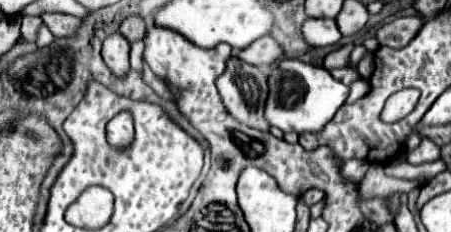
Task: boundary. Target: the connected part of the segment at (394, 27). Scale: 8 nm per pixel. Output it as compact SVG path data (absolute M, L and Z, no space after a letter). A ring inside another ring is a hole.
M405 16L405 18L395 18L393 22L381 26L377 30L377 40L381 46L391 46L391 48L403 48L407 46L419 28L423 26L421 16Z

